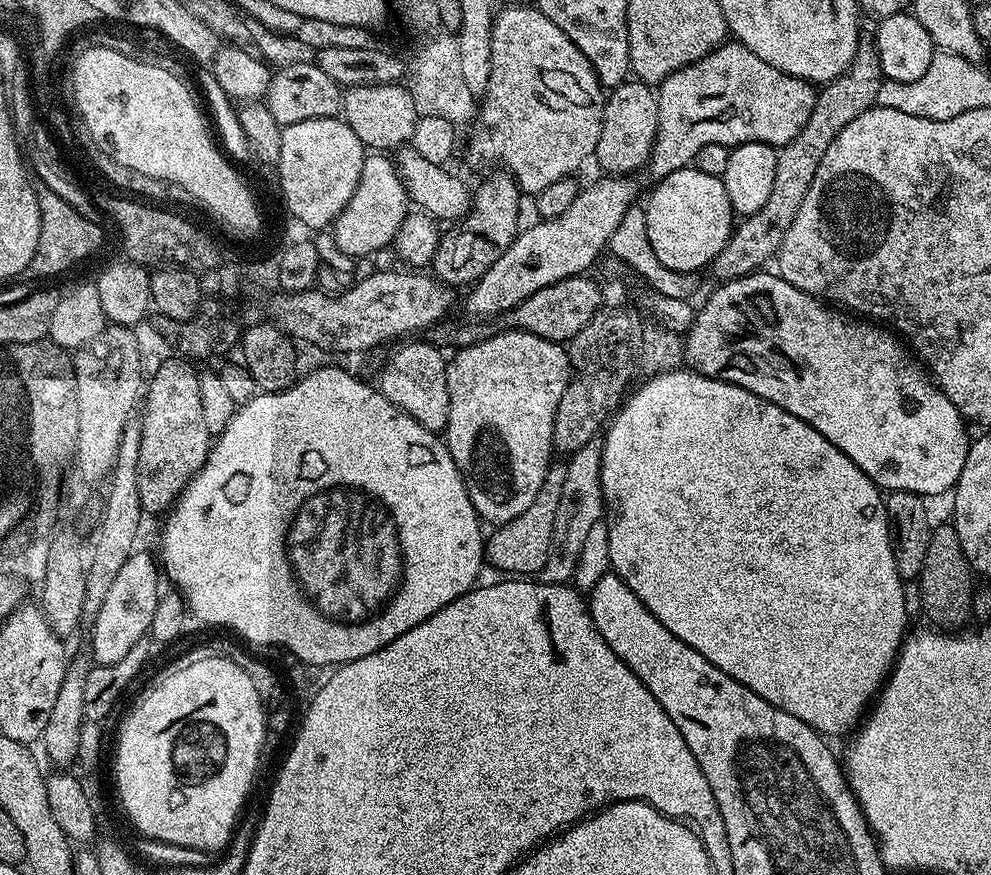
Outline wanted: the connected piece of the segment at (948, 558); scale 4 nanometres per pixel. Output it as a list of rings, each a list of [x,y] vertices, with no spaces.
[[[951,522],[937,523],[932,529],[930,546],[926,550],[926,562],[918,577],[921,590],[923,615],[932,619],[937,629],[960,630],[972,620],[972,594],[974,573],[966,554],[962,554],[962,542],[958,542],[956,525]]]

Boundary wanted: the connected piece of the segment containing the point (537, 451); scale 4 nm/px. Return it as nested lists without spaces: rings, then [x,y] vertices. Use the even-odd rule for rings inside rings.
[[[500,330],[488,340],[480,340],[471,344],[469,348],[461,348],[456,356],[447,361],[448,365],[448,389],[450,390],[450,414],[448,415],[448,427],[446,429],[446,443],[458,470],[464,479],[466,490],[470,494],[470,502],[474,510],[479,514],[485,525],[499,526],[518,518],[518,514],[526,514],[530,506],[538,498],[538,492],[542,490],[544,479],[548,476],[548,469],[554,460],[552,435],[554,434],[554,416],[558,414],[558,404],[562,399],[569,381],[568,354],[564,344],[555,344],[546,338],[538,338],[529,332],[517,332],[515,330]]]

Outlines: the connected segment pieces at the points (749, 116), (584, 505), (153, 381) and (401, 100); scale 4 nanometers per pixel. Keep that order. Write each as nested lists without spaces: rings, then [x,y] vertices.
[[[725,42],[712,52],[706,53],[701,60],[679,68],[666,77],[655,89],[658,126],[656,140],[652,144],[652,154],[646,165],[656,178],[668,176],[678,169],[691,165],[693,158],[702,150],[704,144],[770,144],[779,150],[810,122],[814,110],[817,89],[808,81],[797,76],[787,76],[782,70],[762,62],[745,44]]]
[[[597,438],[586,442],[578,451],[571,453],[567,461],[568,473],[562,486],[562,498],[558,498],[558,518],[554,518],[554,538],[552,547],[558,554],[548,557],[548,564],[538,573],[545,585],[556,586],[573,575],[576,560],[582,546],[585,545],[586,534],[606,512],[604,491],[600,485],[600,467],[604,457],[604,441]]]
[[[171,358],[158,366],[147,381],[142,396],[144,417],[138,420],[141,446],[138,449],[137,484],[140,505],[148,514],[164,514],[175,505],[185,486],[200,473],[210,451],[210,437],[202,419],[197,369],[192,369],[187,359],[179,359]]]
[[[366,84],[345,87],[342,92],[342,119],[358,134],[368,150],[399,149],[407,145],[414,134],[418,119],[414,99],[407,87],[395,84]]]

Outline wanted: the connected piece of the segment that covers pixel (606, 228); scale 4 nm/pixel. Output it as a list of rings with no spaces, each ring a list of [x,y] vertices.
[[[611,174],[601,177],[589,188],[581,187],[566,214],[549,220],[537,219],[536,224],[529,228],[527,225],[517,235],[506,254],[502,254],[502,258],[498,258],[498,262],[494,262],[494,266],[471,285],[468,312],[472,316],[469,317],[496,318],[511,312],[546,286],[587,273],[587,268],[596,259],[601,259],[600,251],[608,248],[614,230],[618,230],[618,222],[622,222],[626,210],[637,203],[636,184],[632,178]]]

